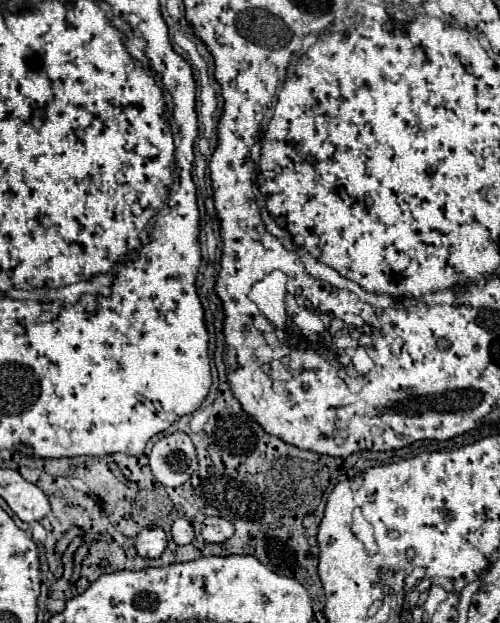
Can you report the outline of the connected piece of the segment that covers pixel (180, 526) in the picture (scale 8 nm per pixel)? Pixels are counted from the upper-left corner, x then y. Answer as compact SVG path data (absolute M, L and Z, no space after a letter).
M176 520L172 524L172 538L176 544L190 544L194 540L194 528L188 520Z

